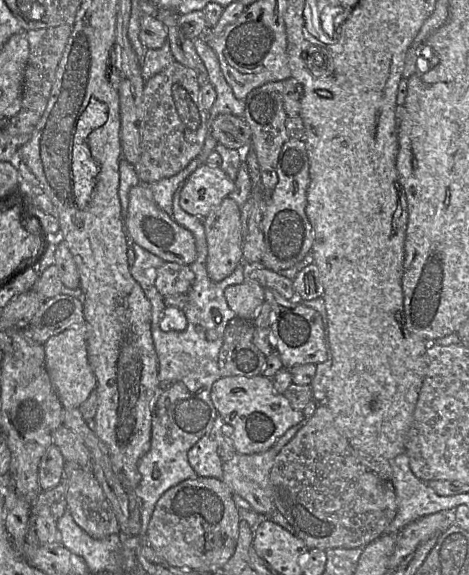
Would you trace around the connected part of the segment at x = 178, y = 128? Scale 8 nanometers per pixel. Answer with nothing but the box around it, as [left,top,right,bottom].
[134,61,210,184]

